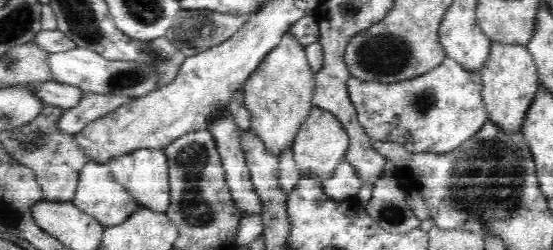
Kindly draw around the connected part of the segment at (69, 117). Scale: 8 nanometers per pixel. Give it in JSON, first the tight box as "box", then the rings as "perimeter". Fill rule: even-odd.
{"box":[56,93,132,135],"perimeter":[[[86,93],[82,101],[73,108],[64,110],[56,123],[59,133],[76,135],[85,126],[102,115],[110,114],[130,102],[132,98],[114,96],[110,94]]]}

